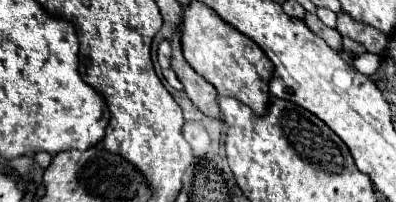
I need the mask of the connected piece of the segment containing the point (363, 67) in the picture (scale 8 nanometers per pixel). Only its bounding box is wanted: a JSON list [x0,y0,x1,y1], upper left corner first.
[354,52,380,76]

